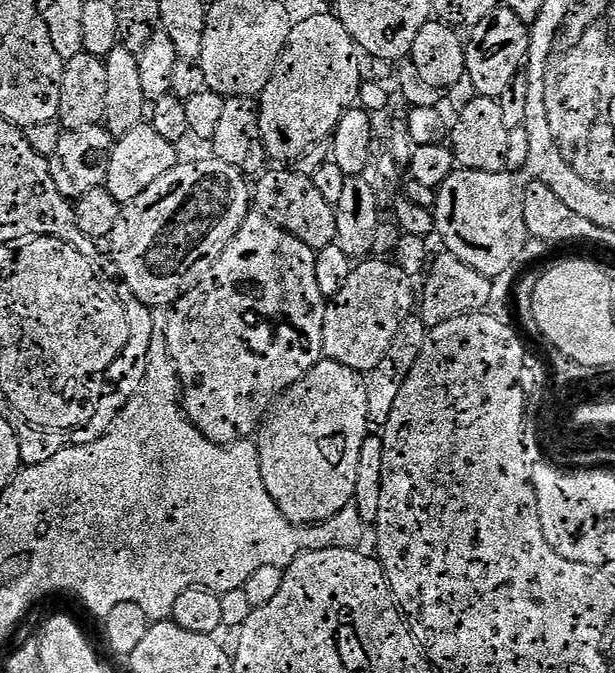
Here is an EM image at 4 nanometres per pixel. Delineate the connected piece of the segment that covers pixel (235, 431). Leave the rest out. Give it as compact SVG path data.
M249 214L242 222L238 234L225 248L225 252L214 262L213 268L186 295L179 297L171 305L168 325L162 328L162 335L168 343L169 354L176 366L179 376L179 387L182 389L182 405L188 421L201 431L210 442L229 445L251 437L256 427L269 415L276 401L284 395L284 391L294 386L304 376L306 369L313 368L324 356L324 314L326 311L326 293L322 287L322 276L316 273L316 256L313 245L305 244L299 235L291 236L288 228L279 228L262 215Z

